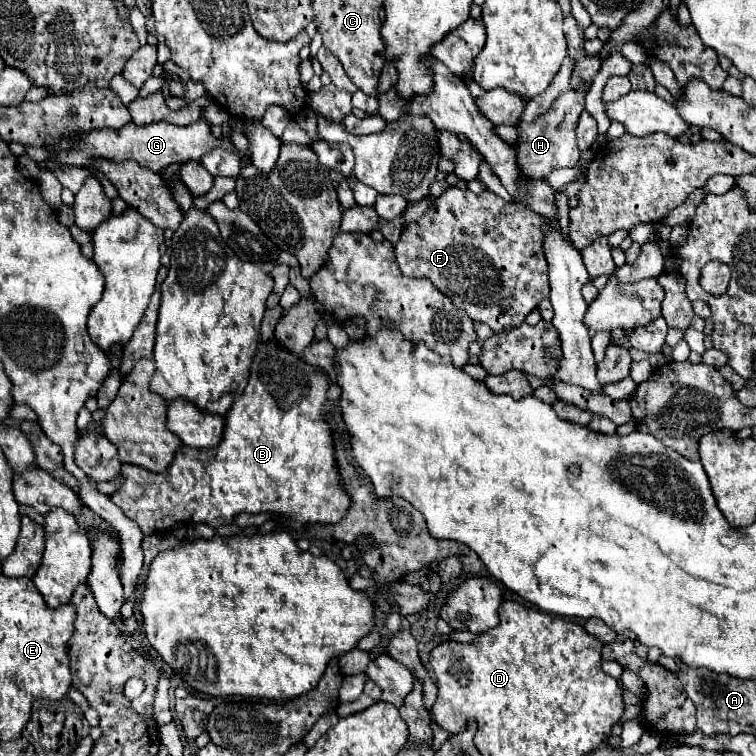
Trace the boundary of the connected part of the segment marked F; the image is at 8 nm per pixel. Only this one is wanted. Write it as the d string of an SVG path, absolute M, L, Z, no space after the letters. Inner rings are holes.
M449 187L435 199L431 209L415 221L415 225L407 225L395 245L395 255L403 275L431 279L433 285L443 295L451 297L457 307L465 309L473 321L481 321L493 331L503 331L505 327L521 325L525 317L549 297L547 257L543 257L543 229L547 225L555 227L555 221L539 217L523 205L507 203L489 191L475 195L469 189L463 191L459 187Z

